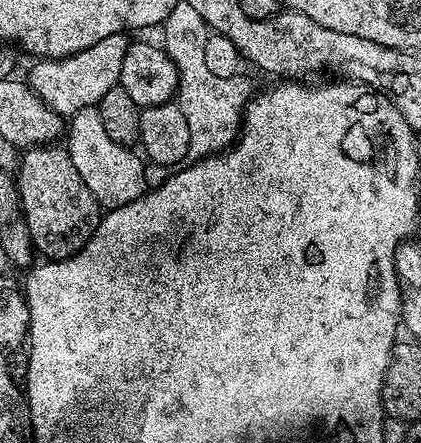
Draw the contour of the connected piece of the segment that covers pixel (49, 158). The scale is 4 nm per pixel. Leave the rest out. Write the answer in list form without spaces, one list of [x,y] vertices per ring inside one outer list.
[[[27,147],[16,165],[16,183],[20,216],[39,257],[63,260],[79,252],[92,238],[100,219],[100,205],[92,190],[84,186],[84,178],[80,178],[65,147]]]

